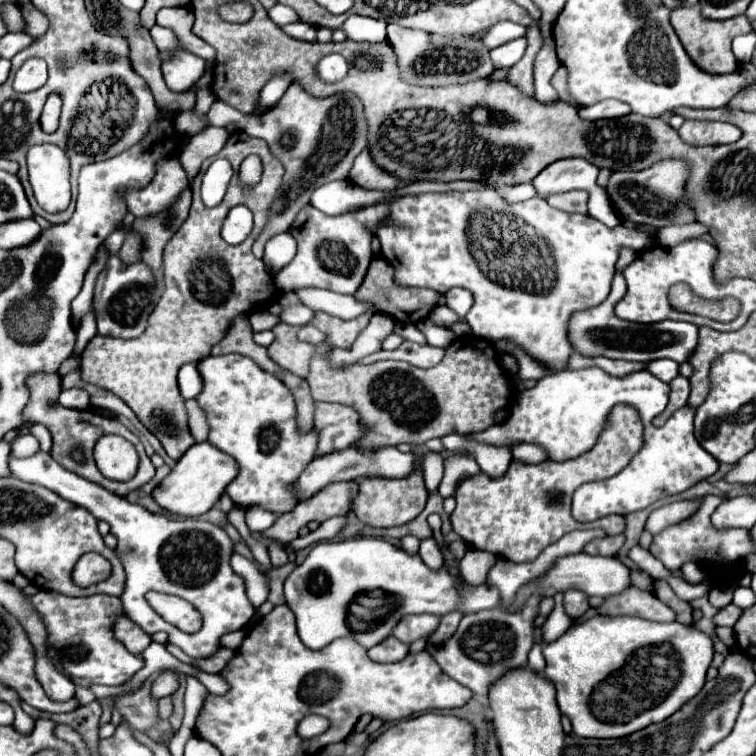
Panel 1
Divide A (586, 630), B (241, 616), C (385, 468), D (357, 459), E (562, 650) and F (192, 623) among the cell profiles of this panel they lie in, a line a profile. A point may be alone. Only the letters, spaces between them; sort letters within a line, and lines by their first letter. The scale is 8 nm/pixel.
A E
B
C D
F

